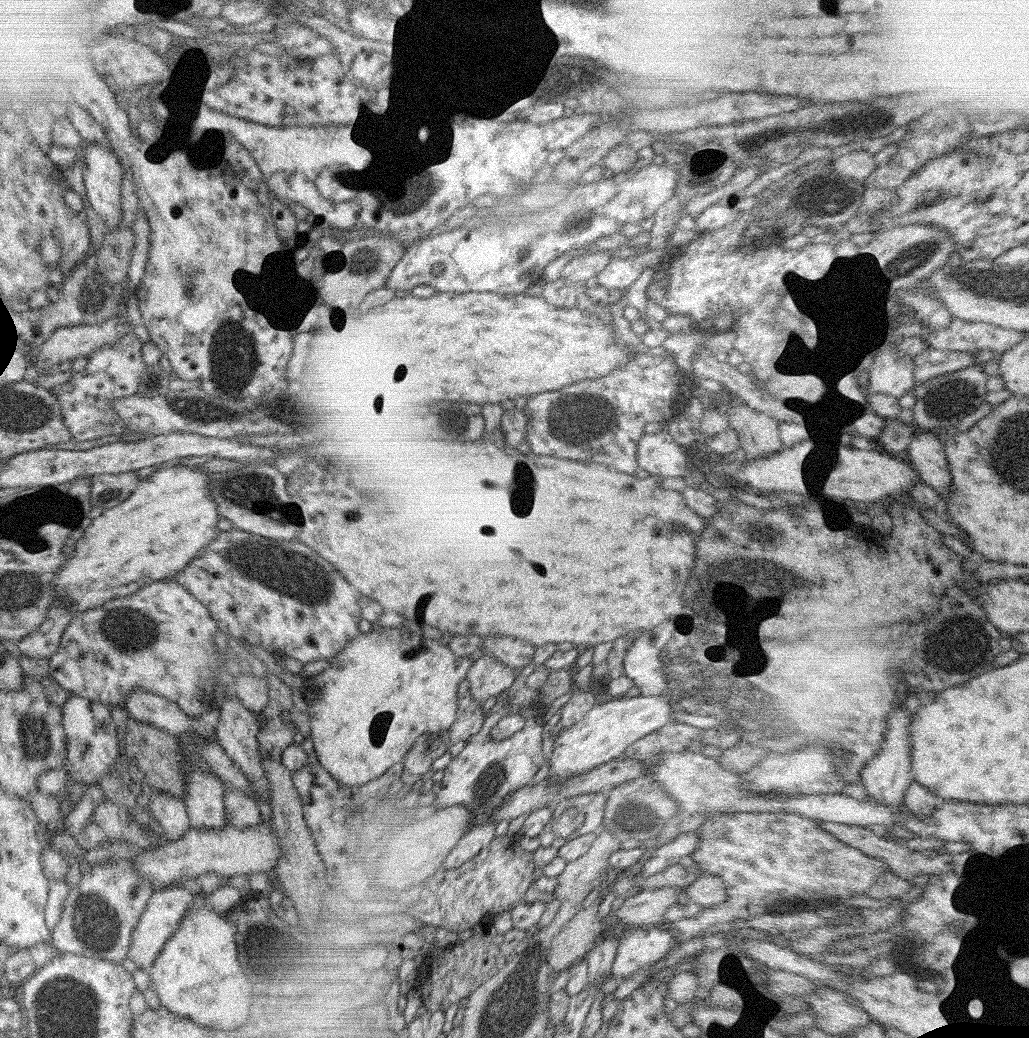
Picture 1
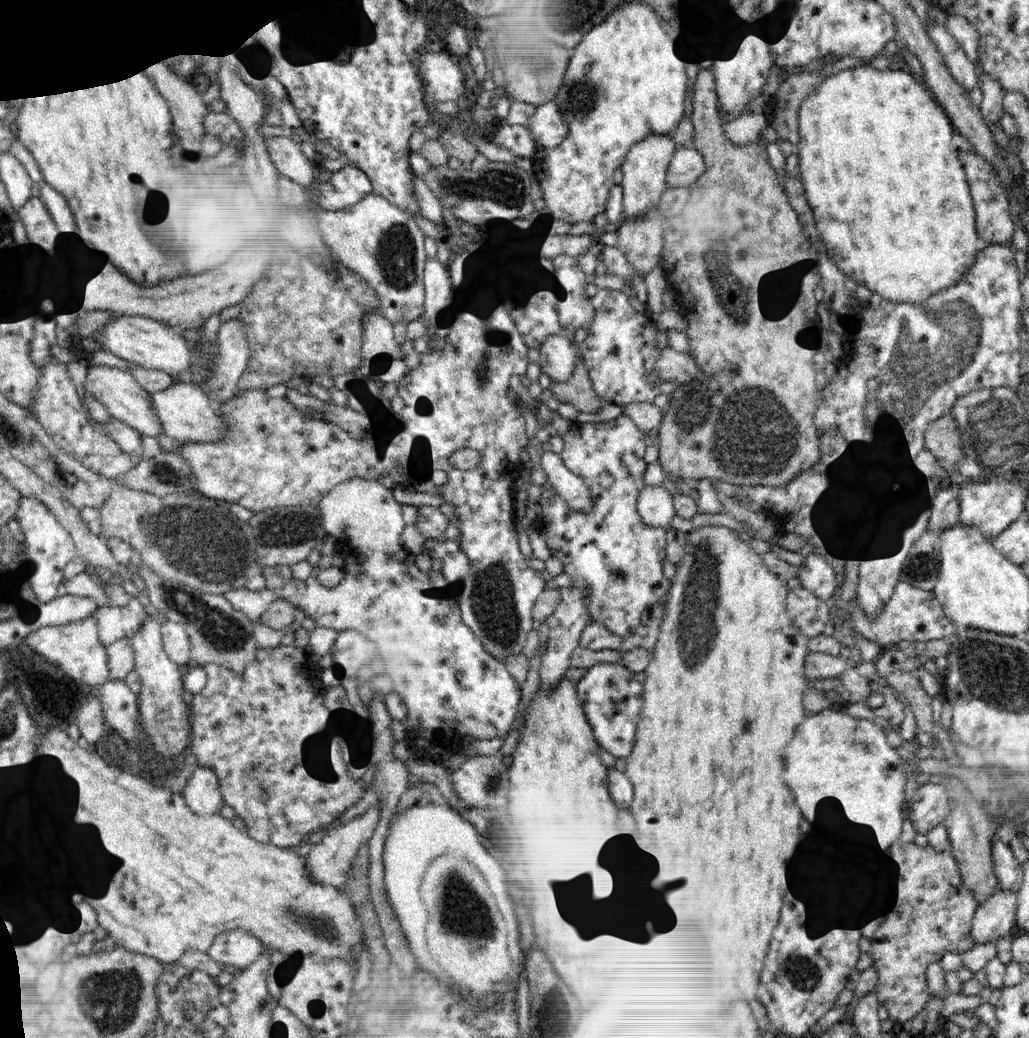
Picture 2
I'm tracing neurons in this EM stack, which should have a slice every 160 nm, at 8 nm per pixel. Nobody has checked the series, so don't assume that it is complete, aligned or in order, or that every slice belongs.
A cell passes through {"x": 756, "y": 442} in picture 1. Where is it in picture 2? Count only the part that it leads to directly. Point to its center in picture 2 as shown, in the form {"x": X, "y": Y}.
{"x": 672, "y": 366}

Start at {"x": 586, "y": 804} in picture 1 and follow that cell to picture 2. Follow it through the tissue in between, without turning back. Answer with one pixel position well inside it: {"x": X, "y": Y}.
{"x": 1024, "y": 538}

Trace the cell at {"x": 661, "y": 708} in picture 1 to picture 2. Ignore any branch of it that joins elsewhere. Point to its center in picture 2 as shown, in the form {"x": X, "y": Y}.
{"x": 978, "y": 587}

